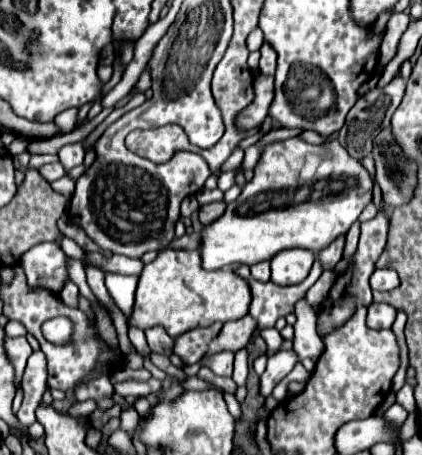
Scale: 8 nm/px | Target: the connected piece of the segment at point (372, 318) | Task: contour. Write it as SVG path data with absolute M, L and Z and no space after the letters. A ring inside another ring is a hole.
M371 302L369 312L367 312L367 326L375 328L375 330L391 328L395 322L395 314L397 314L397 310L393 306Z

